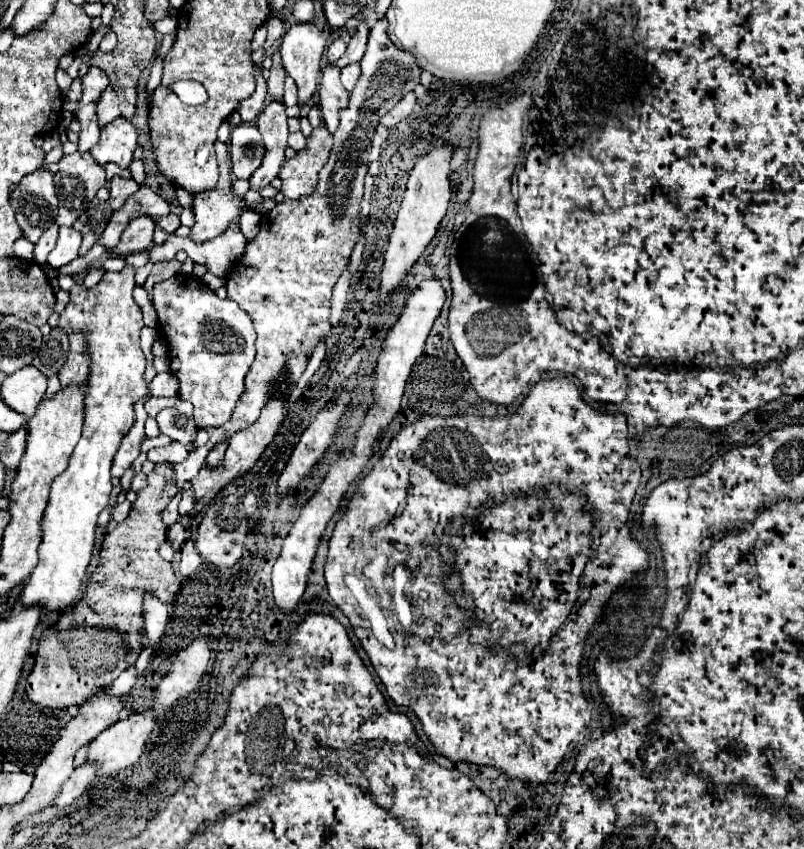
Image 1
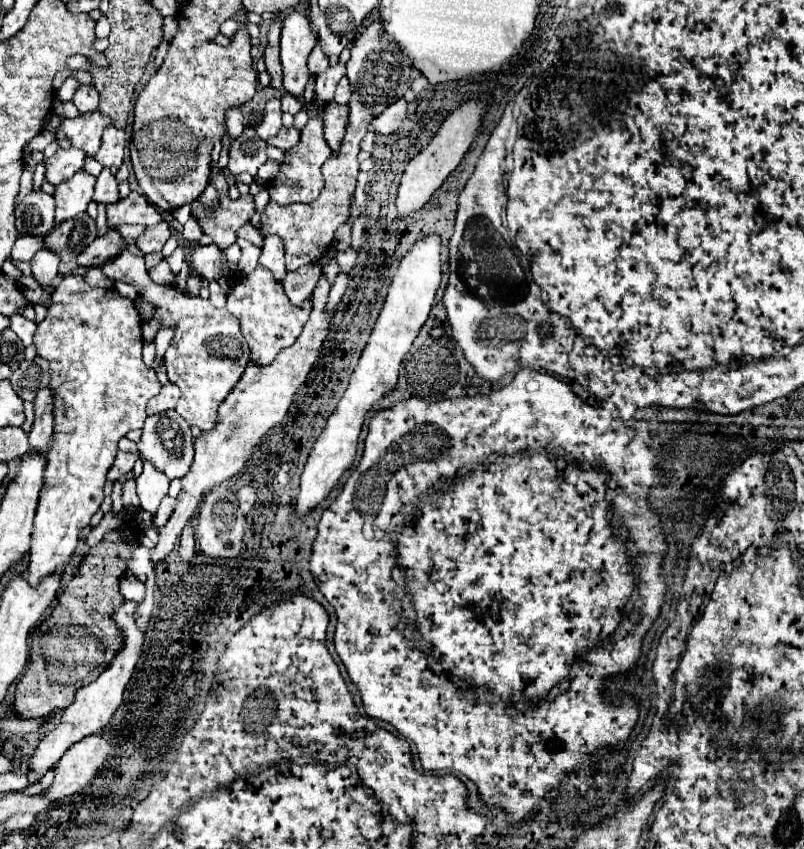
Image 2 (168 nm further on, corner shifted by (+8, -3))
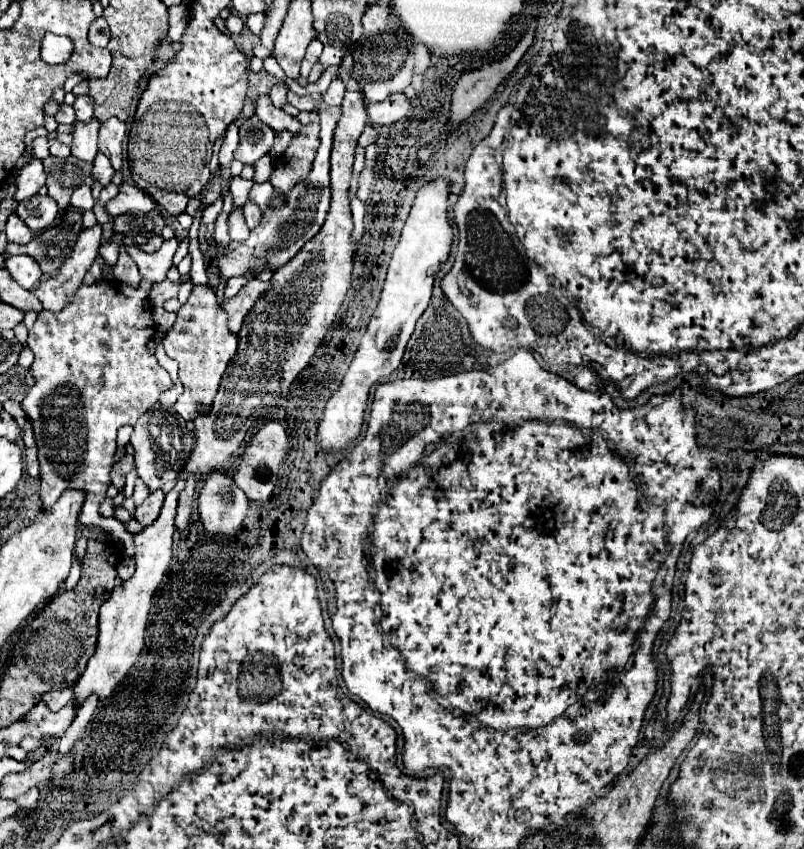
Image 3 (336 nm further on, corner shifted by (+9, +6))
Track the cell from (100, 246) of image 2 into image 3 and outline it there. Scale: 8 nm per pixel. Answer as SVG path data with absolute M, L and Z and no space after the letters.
M99 223L91 229L81 231L75 243L75 251L63 263L59 273L55 277L49 277L47 281L41 281L41 285L33 289L33 295L41 301L43 309L59 311L63 309L63 305L67 305L71 293L75 293L77 285L83 281L85 273L95 261L101 241L103 241L103 229Z

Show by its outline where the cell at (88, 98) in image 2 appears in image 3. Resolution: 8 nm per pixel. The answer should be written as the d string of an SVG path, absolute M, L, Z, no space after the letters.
M79 95L73 103L73 109L77 113L77 121L89 121L93 117L93 105L95 105L95 101L89 95Z

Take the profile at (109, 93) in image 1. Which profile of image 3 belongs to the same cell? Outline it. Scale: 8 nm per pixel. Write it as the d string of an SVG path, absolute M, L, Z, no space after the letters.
M91 119L87 123L77 121L73 123L73 143L71 143L71 155L83 161L93 161L97 155L97 131L99 131L99 121Z

